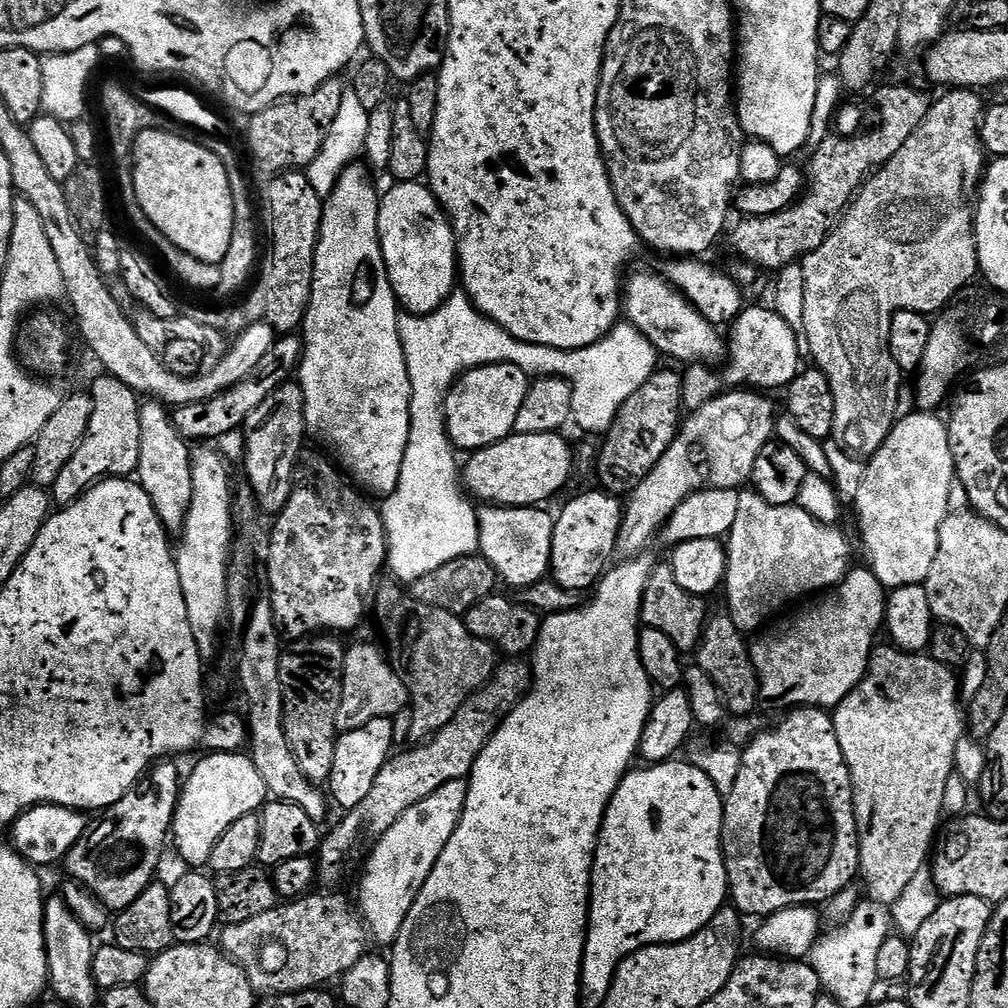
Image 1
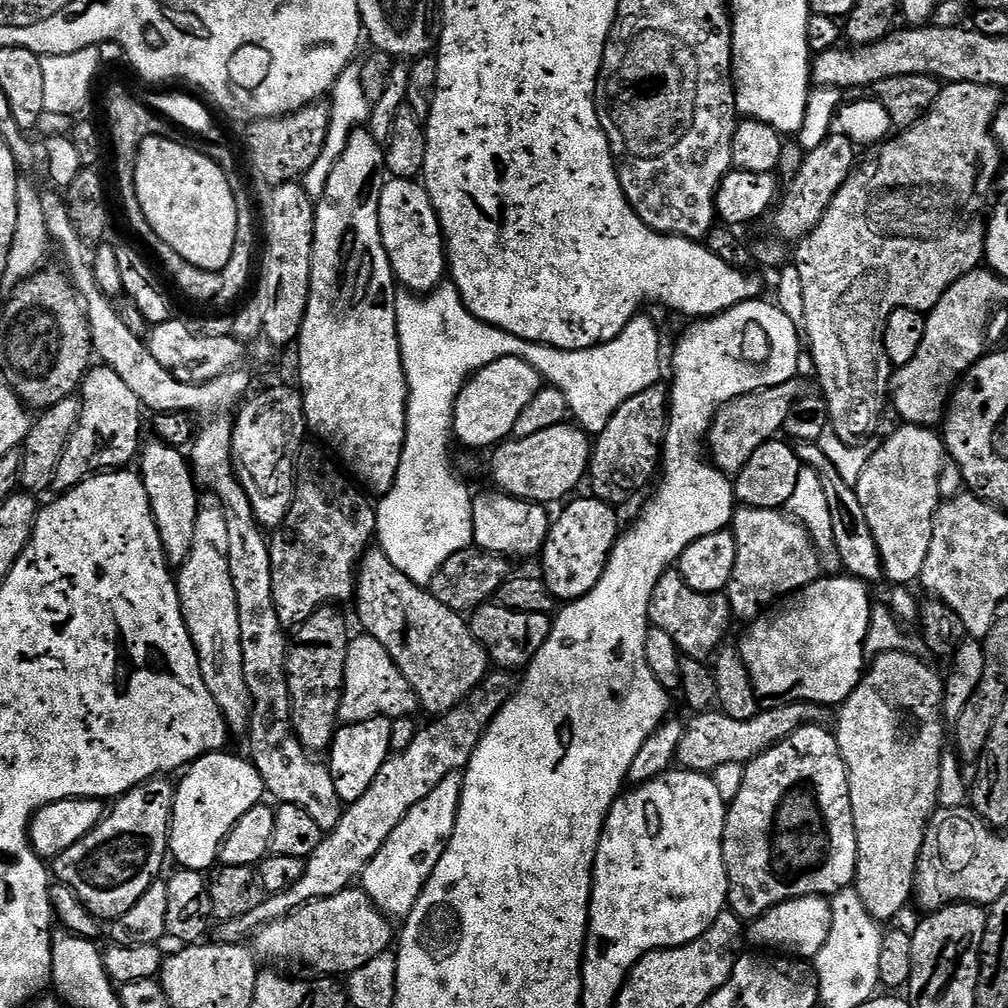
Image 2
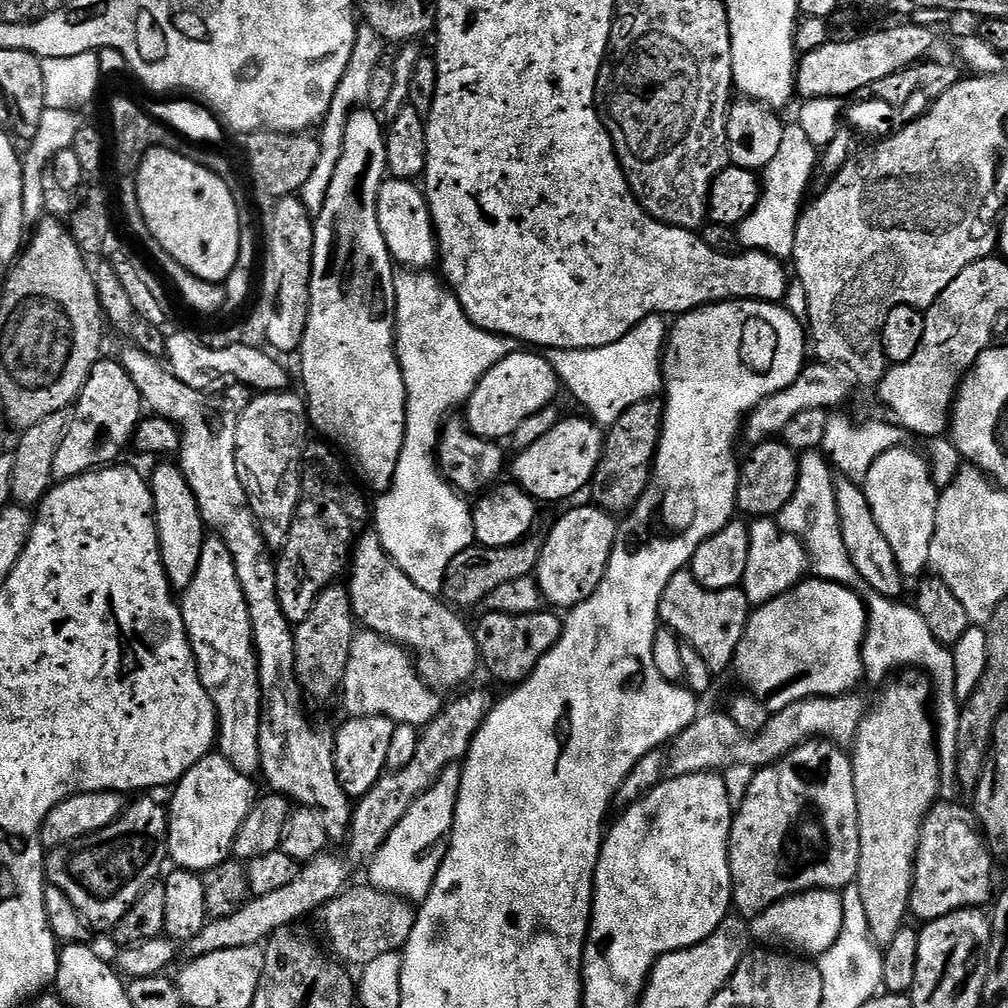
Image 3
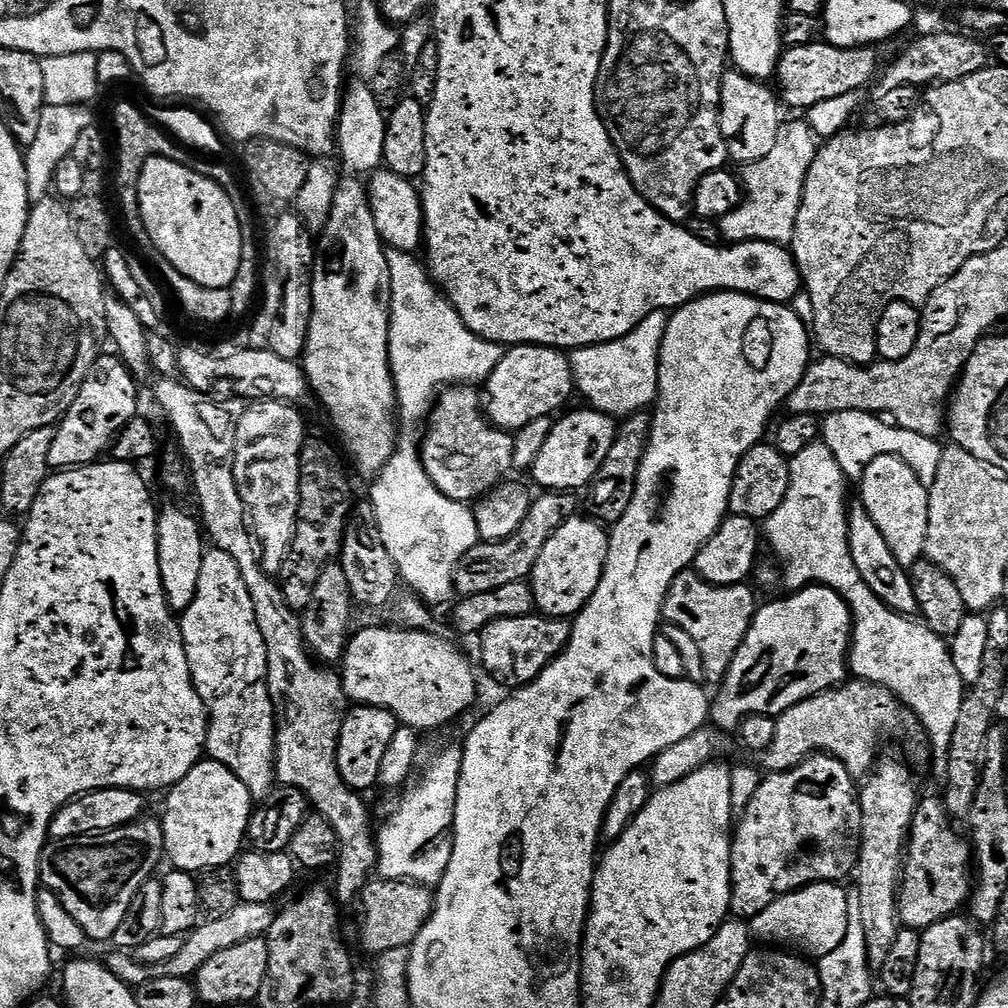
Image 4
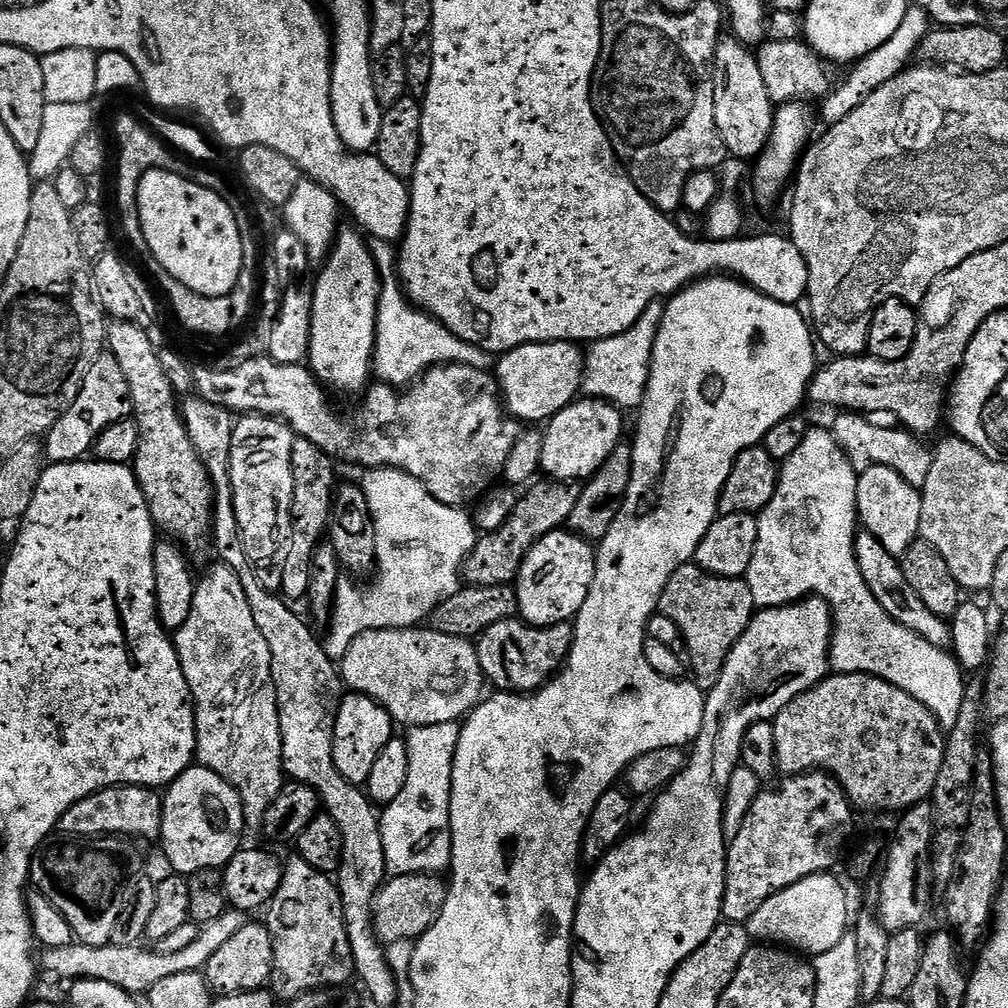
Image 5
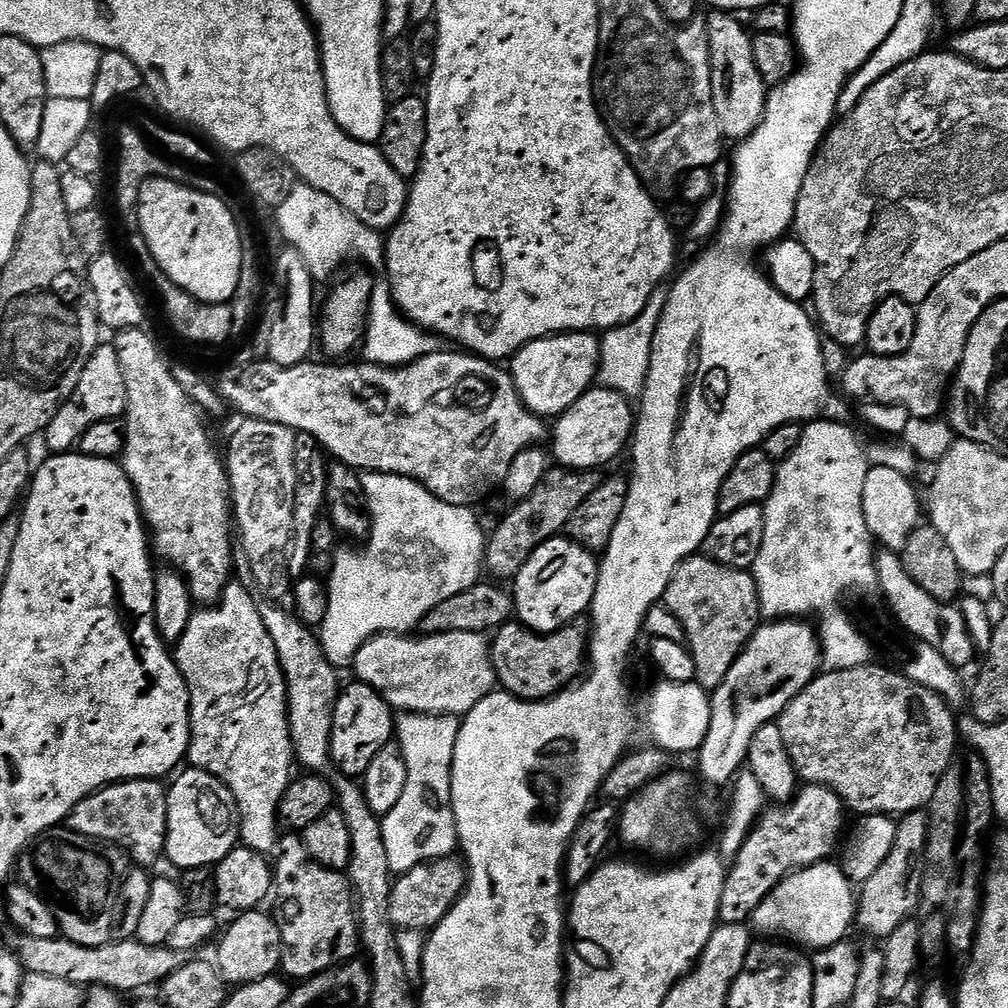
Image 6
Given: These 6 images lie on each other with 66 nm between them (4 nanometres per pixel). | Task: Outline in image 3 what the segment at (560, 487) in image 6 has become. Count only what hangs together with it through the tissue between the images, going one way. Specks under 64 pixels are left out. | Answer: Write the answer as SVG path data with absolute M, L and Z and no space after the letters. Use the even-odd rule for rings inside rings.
M525 538L521 542L507 545L505 548L486 548L473 546L462 550L446 566L444 575L444 586L442 596L451 607L457 610L472 608L483 605L484 600L490 594L490 590L498 590L498 586L503 586L505 582L515 582L518 578L526 578L535 573L540 561L540 550L542 547L539 539Z

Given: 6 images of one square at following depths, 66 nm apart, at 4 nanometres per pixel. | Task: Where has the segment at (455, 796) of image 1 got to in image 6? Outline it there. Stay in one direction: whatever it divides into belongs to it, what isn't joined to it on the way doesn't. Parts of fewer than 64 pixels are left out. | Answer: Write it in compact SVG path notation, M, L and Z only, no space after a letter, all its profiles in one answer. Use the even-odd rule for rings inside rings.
M404 714L399 717L394 732L402 754L406 758L406 790L398 806L383 817L386 858L390 858L393 873L403 874L419 864L429 864L431 860L451 857L457 851L456 819L452 809L452 763L454 746L458 742L461 721L454 716L417 716Z

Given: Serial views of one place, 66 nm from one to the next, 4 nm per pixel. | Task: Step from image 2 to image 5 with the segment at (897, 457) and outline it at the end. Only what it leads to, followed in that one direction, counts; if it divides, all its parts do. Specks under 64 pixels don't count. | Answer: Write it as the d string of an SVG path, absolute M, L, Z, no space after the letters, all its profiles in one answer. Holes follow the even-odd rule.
M873 465L859 473L856 515L863 531L874 534L891 556L902 557L910 546L917 543L922 522L922 498L917 488L902 478L901 474L884 465Z

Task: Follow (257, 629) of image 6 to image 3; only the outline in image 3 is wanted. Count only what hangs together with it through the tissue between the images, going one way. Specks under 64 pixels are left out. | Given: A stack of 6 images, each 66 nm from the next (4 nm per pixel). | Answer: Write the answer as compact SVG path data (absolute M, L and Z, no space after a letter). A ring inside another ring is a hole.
M212 534L205 539L202 546L202 558L198 562L198 570L194 574L194 582L183 589L184 600L179 601L180 613L184 619L184 629L188 631L188 641L196 656L196 669L200 675L206 694L216 707L216 723L218 725L218 752L238 770L249 778L260 772L260 679L258 678L258 662L256 647L252 641L250 626L250 610L246 606L246 598L242 594L242 586L238 582L238 570L234 570L234 558L230 558L230 550L226 550L226 542Z

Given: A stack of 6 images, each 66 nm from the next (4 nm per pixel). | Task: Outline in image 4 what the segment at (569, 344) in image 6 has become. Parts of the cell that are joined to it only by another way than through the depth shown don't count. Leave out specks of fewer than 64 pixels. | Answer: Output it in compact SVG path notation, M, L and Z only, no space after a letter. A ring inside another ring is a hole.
M517 344L504 353L502 362L486 381L486 415L493 425L505 430L515 430L534 422L534 418L546 418L559 413L564 403L574 396L571 359L561 349L549 348L543 344Z

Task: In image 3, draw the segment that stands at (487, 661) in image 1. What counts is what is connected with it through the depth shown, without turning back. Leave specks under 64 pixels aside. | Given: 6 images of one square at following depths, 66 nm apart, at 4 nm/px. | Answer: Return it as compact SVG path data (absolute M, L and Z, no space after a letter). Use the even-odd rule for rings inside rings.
M365 530L356 538L350 557L350 571L346 576L346 587L352 599L352 614L367 631L376 632L386 640L400 645L413 657L416 672L429 686L441 694L451 688L463 689L468 679L475 674L480 664L480 651L470 624L463 620L457 609L449 606L439 595L422 590L392 561L382 546L382 538L374 530Z

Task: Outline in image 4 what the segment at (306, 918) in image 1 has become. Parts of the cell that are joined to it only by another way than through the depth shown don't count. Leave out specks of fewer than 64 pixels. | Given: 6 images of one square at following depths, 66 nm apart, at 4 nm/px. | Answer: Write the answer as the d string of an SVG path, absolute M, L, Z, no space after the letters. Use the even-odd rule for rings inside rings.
M373 878L360 892L358 909L360 908L360 944L371 954L379 954L386 950L398 950L408 948L418 938L422 926L432 913L434 892L431 887L422 884L413 884L411 880L385 880Z

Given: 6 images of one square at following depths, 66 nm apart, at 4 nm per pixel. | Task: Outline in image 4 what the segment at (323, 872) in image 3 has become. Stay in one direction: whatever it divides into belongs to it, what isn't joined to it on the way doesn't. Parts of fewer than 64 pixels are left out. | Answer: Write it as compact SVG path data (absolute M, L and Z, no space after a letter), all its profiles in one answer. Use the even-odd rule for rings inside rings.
M241 902L238 906L234 906L234 910L229 910L222 918L204 920L197 924L184 937L182 951L174 954L174 958L170 958L170 962L144 964L136 959L135 955L124 950L116 950L111 953L112 957L107 958L106 965L119 980L126 982L128 987L133 990L139 988L147 980L153 980L154 978L182 978L187 980L195 977L196 972L202 970L202 966L206 966L206 962L210 962L210 958L214 958L214 954L222 954L222 950L230 950L230 946L238 946L238 942L246 942L250 938L267 937L275 917L276 912L267 904L262 902Z

